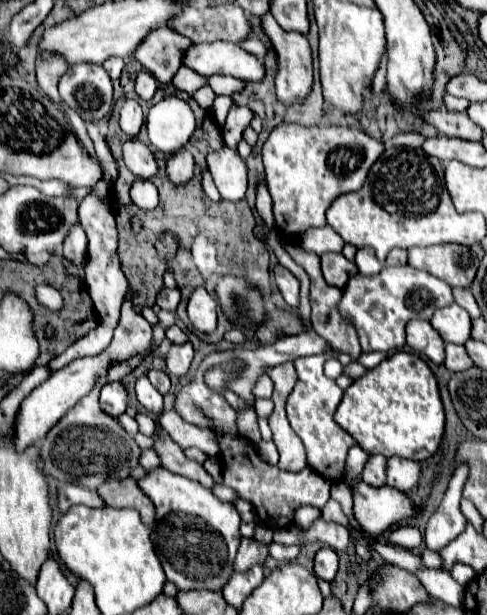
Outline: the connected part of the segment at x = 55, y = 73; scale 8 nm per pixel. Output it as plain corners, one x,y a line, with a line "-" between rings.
45,52
37,56
37,82
41,90
55,102
61,102
59,92
57,92
57,82
67,68
69,68
69,62
59,54

